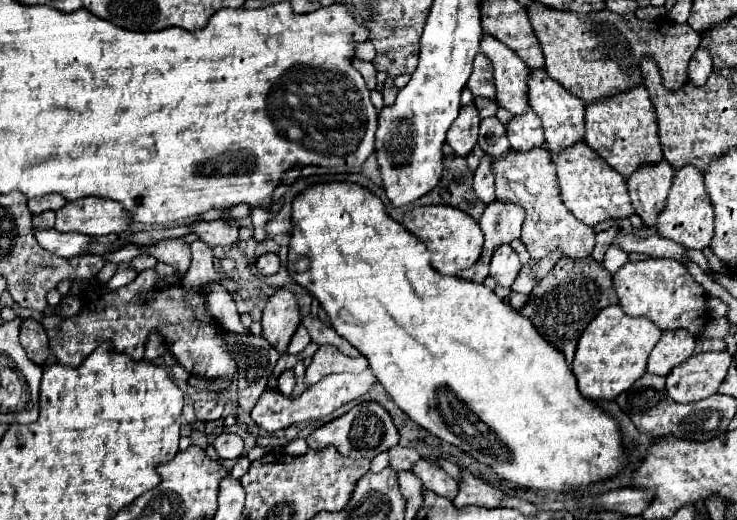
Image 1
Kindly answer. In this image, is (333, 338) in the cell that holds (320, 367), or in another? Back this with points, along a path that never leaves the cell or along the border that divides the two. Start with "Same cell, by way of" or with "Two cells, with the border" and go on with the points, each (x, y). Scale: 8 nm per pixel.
Two cells, with the border (319, 345), (330, 344), (336, 346), (341, 352), (343, 352), (343, 354), (352, 357), (360, 355)

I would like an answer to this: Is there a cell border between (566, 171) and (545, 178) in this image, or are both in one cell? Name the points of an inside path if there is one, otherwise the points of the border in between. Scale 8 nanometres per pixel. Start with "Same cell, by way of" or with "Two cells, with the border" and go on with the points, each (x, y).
Two cells, with the border (548, 150), (551, 155), (551, 162), (553, 162), (556, 168), (563, 204), (567, 207), (567, 210), (573, 213), (577, 220), (585, 223)

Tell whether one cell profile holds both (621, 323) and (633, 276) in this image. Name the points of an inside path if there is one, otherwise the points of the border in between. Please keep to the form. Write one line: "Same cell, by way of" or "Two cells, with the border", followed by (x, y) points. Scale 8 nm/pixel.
Two cells, with the border (618, 303), (629, 316), (646, 316), (662, 331)

